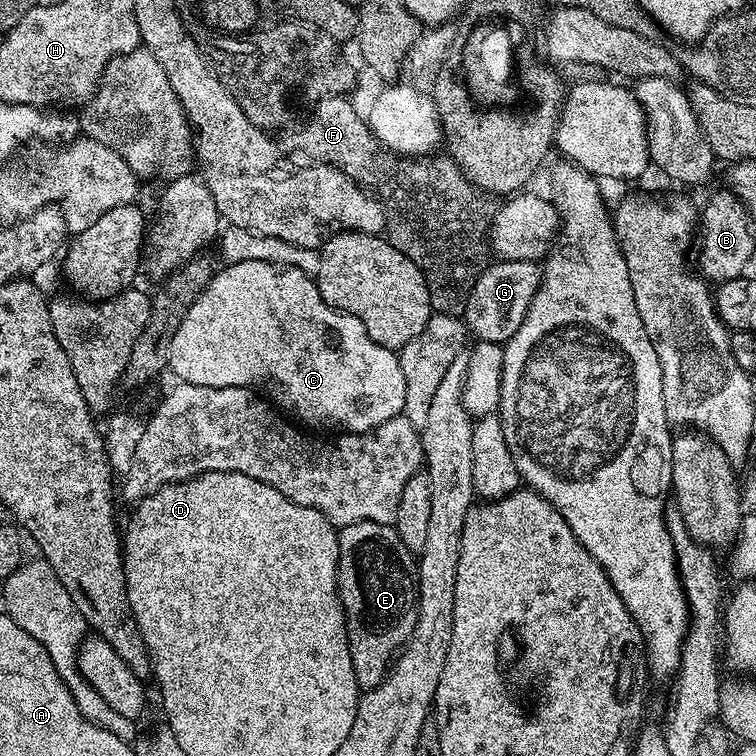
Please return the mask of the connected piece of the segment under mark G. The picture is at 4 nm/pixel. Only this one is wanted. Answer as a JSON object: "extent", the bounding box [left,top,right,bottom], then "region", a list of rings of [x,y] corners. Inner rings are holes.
{"extent":[462,260,542,345],"region":[[[500,260],[489,263],[481,276],[474,282],[468,301],[462,309],[462,319],[477,341],[505,345],[508,339],[522,326],[530,302],[540,289],[542,268],[534,260]]]}

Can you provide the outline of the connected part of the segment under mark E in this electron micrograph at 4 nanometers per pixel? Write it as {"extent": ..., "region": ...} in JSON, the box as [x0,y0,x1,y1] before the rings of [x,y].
{"extent":[336,522,418,689],"region":[[[354,522],[338,532],[338,570],[336,581],[344,607],[348,631],[348,649],[354,666],[354,678],[361,689],[376,688],[390,671],[394,657],[412,638],[418,607],[418,560],[398,538],[395,527],[378,522]]]}

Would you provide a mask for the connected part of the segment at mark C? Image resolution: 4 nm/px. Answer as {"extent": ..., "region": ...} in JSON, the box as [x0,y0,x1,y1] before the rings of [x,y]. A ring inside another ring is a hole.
{"extent":[167,262,406,432],"region":[[[238,262],[220,269],[213,275],[212,281],[206,286],[199,298],[190,306],[186,318],[182,318],[182,326],[178,326],[178,334],[174,334],[174,342],[170,342],[170,358],[167,371],[176,375],[177,381],[194,386],[214,386],[215,388],[250,388],[263,394],[277,409],[285,413],[296,412],[304,420],[317,420],[318,423],[337,424],[337,429],[344,432],[369,432],[382,422],[401,415],[406,402],[406,377],[402,374],[399,355],[393,349],[382,346],[366,334],[366,326],[358,322],[350,314],[331,308],[322,298],[315,279],[307,276],[302,270],[277,266],[266,262]]]}

